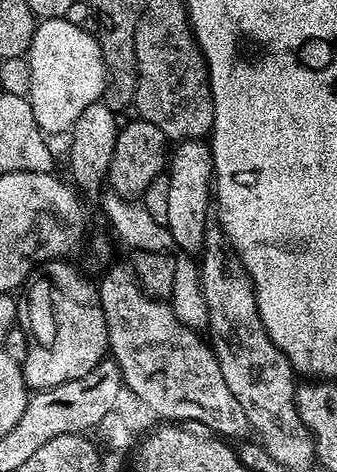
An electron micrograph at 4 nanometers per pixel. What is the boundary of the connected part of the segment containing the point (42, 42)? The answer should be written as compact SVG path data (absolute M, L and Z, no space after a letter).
M55 16L40 19L36 23L30 50L25 58L30 72L30 90L27 95L30 109L33 110L37 124L45 134L53 136L70 131L81 112L91 103L102 99L106 93L106 72L102 50L98 37L87 32L79 25L69 21L68 17Z

